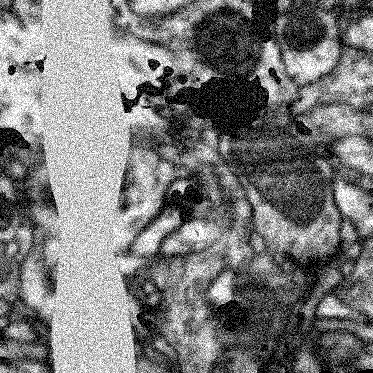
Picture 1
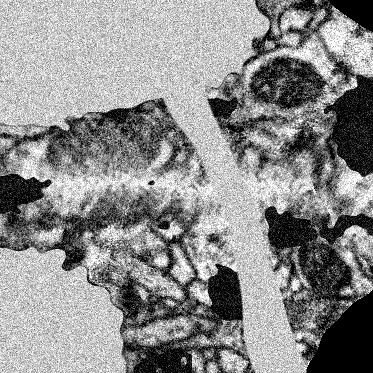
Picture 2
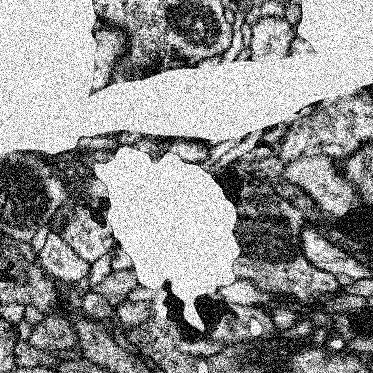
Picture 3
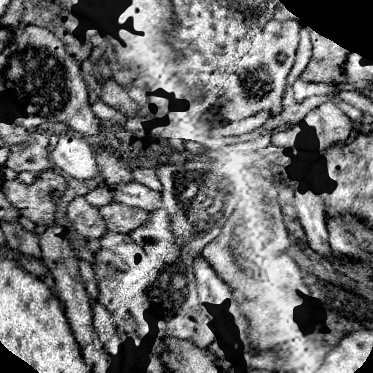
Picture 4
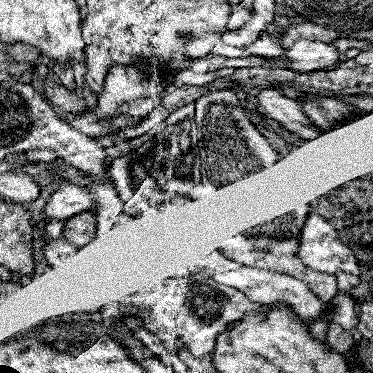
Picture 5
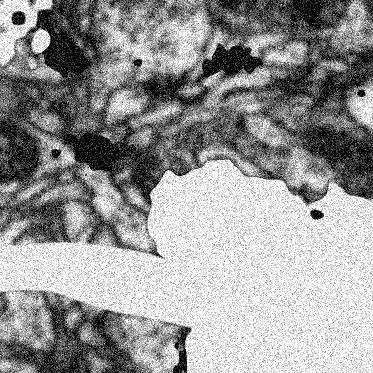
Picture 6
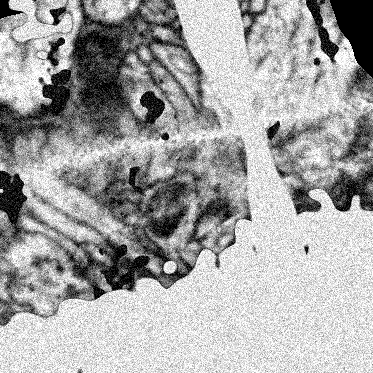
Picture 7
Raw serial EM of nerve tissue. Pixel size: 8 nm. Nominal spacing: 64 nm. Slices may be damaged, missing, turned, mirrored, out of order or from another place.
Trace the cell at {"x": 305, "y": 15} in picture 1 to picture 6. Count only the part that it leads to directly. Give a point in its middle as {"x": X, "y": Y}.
{"x": 294, "y": 56}

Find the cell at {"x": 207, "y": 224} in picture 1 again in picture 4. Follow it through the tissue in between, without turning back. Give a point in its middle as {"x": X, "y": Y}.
{"x": 135, "y": 195}

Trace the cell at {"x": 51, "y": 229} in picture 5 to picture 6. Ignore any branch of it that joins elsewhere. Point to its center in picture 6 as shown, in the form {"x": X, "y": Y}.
{"x": 72, "y": 320}

